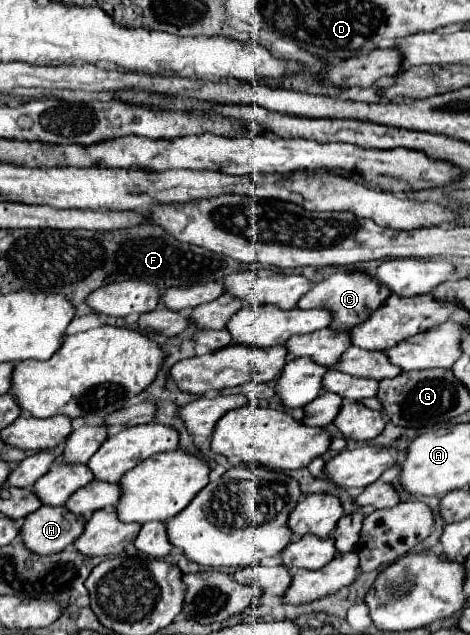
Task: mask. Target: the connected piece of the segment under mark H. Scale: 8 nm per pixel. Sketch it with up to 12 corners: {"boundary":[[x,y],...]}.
{"boundary":[[41,505],[23,519],[27,551],[53,555],[71,545],[83,515]]}

